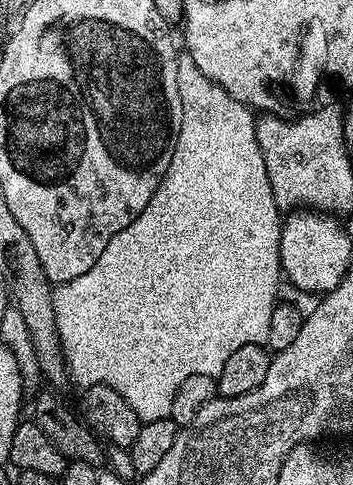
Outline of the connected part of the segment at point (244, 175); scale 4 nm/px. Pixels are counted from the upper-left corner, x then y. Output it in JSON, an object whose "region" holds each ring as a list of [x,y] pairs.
{"region":[[[187,52],[177,55],[177,71],[175,80],[179,84],[179,100],[181,101],[181,123],[177,139],[171,152],[171,164],[159,184],[155,188],[155,196],[147,200],[147,208],[123,228],[103,248],[103,256],[83,272],[83,276],[75,276],[75,280],[60,283],[53,290],[53,308],[55,310],[55,324],[61,341],[61,354],[65,357],[65,368],[68,377],[78,382],[78,387],[107,384],[135,408],[141,417],[142,423],[153,420],[163,420],[169,417],[171,403],[175,401],[175,388],[187,380],[192,374],[202,374],[216,378],[223,372],[223,364],[231,357],[231,352],[243,348],[243,344],[268,343],[271,332],[271,312],[278,301],[277,285],[283,282],[281,269],[281,223],[282,211],[277,205],[275,196],[271,192],[271,180],[267,176],[267,168],[263,164],[263,152],[259,152],[257,126],[255,114],[250,107],[245,106],[235,96],[231,96],[219,84],[215,84],[191,60]]]}

